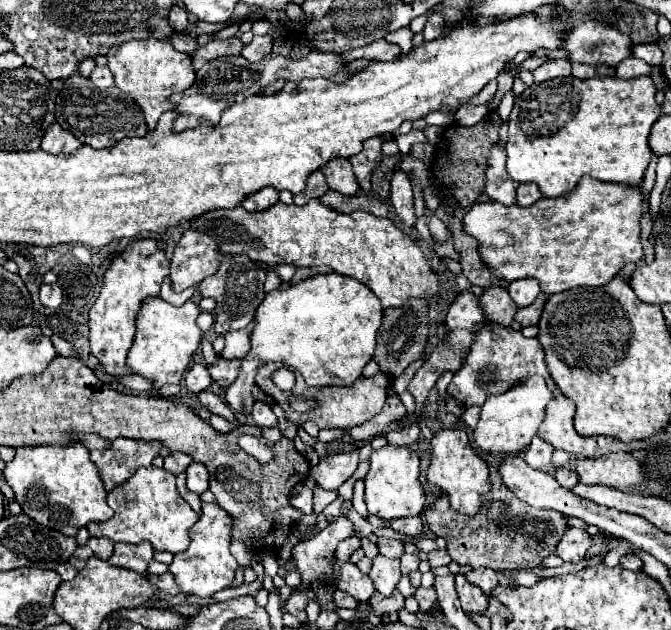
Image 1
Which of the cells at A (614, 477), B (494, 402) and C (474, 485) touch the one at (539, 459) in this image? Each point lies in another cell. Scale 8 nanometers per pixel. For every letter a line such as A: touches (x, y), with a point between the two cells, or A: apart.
A: apart
B: touches (528, 444)
C: apart

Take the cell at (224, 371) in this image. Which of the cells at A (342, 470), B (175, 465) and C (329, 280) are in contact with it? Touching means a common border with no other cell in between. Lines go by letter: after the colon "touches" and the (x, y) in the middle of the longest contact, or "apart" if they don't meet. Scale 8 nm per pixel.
A: apart
B: apart
C: touches (237, 375)

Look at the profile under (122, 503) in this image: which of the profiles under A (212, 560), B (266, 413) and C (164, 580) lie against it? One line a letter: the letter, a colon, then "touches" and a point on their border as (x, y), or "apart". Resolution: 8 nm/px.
A: touches (189, 537)
B: apart
C: apart

